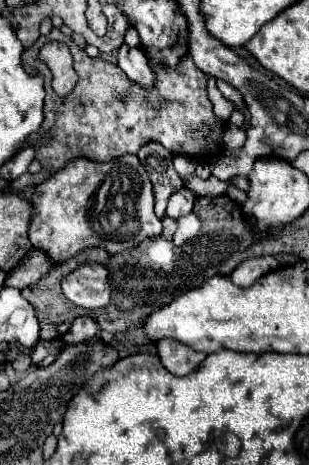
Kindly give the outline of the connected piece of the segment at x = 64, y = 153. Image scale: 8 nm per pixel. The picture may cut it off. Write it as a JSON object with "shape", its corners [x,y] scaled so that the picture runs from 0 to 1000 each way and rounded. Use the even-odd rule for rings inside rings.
{"shape":[[[175,58],[155,75],[136,75],[78,118],[84,131],[84,148],[91,157],[129,153],[142,161],[142,191],[149,191],[149,222],[142,222],[142,265],[136,277],[110,290],[91,295],[84,312],[123,308],[129,320],[117,329],[117,342],[129,342],[136,359],[155,363],[201,363],[214,351],[227,351],[233,342],[252,338],[278,338],[291,346],[356,346],[375,338],[395,338],[401,329],[440,329],[466,308],[485,303],[511,303],[524,308],[544,325],[557,325],[557,333],[615,333],[615,338],[641,338],[654,329],[654,320],[667,320],[667,333],[706,333],[718,329],[718,277],[725,265],[712,265],[693,243],[686,243],[686,222],[673,217],[667,204],[667,161],[621,135],[621,123],[602,118],[570,148],[537,148],[537,144],[511,144],[505,148],[505,191],[498,196],[466,196],[460,187],[440,187],[440,178],[427,178],[401,153],[388,153],[382,140],[362,140],[337,127],[298,127],[278,118],[278,110],[252,105],[252,97],[233,88],[233,80],[201,75],[201,67],[188,58]],[[149,88],[207,88],[239,123],[239,153],[252,157],[252,178],[239,183],[227,204],[194,209],[188,200],[168,196],[168,157],[155,148],[155,140],[142,131],[129,131],[129,101]]]}

